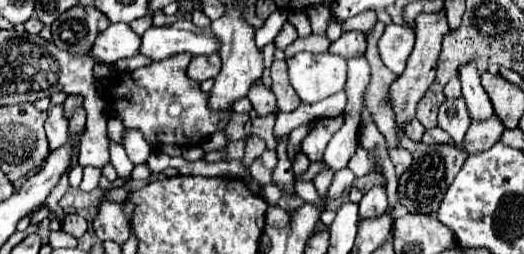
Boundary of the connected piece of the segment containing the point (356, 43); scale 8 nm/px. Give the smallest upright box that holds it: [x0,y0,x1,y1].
[330,31,366,59]

